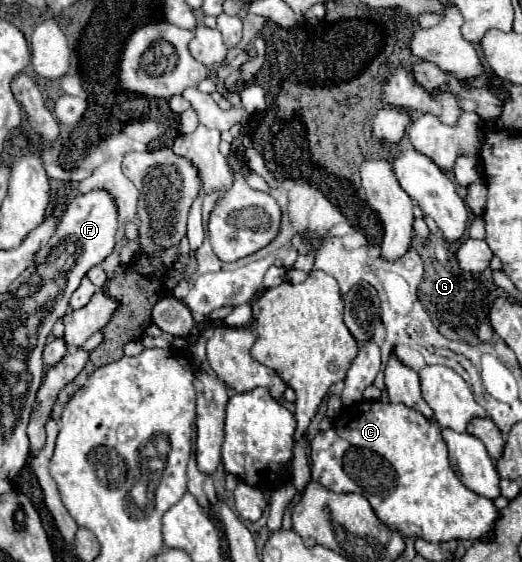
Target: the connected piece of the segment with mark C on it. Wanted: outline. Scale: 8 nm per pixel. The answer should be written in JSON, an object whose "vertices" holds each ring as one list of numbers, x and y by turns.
{"vertices":[[358,401,346,409,328,431,318,431,310,441,312,481,336,493,358,493,368,499,378,519,404,537,424,537,426,541,452,539,486,539,492,531,498,509,494,503,468,487,456,477,448,465,448,449,442,439,442,429,436,421,402,403]]}

